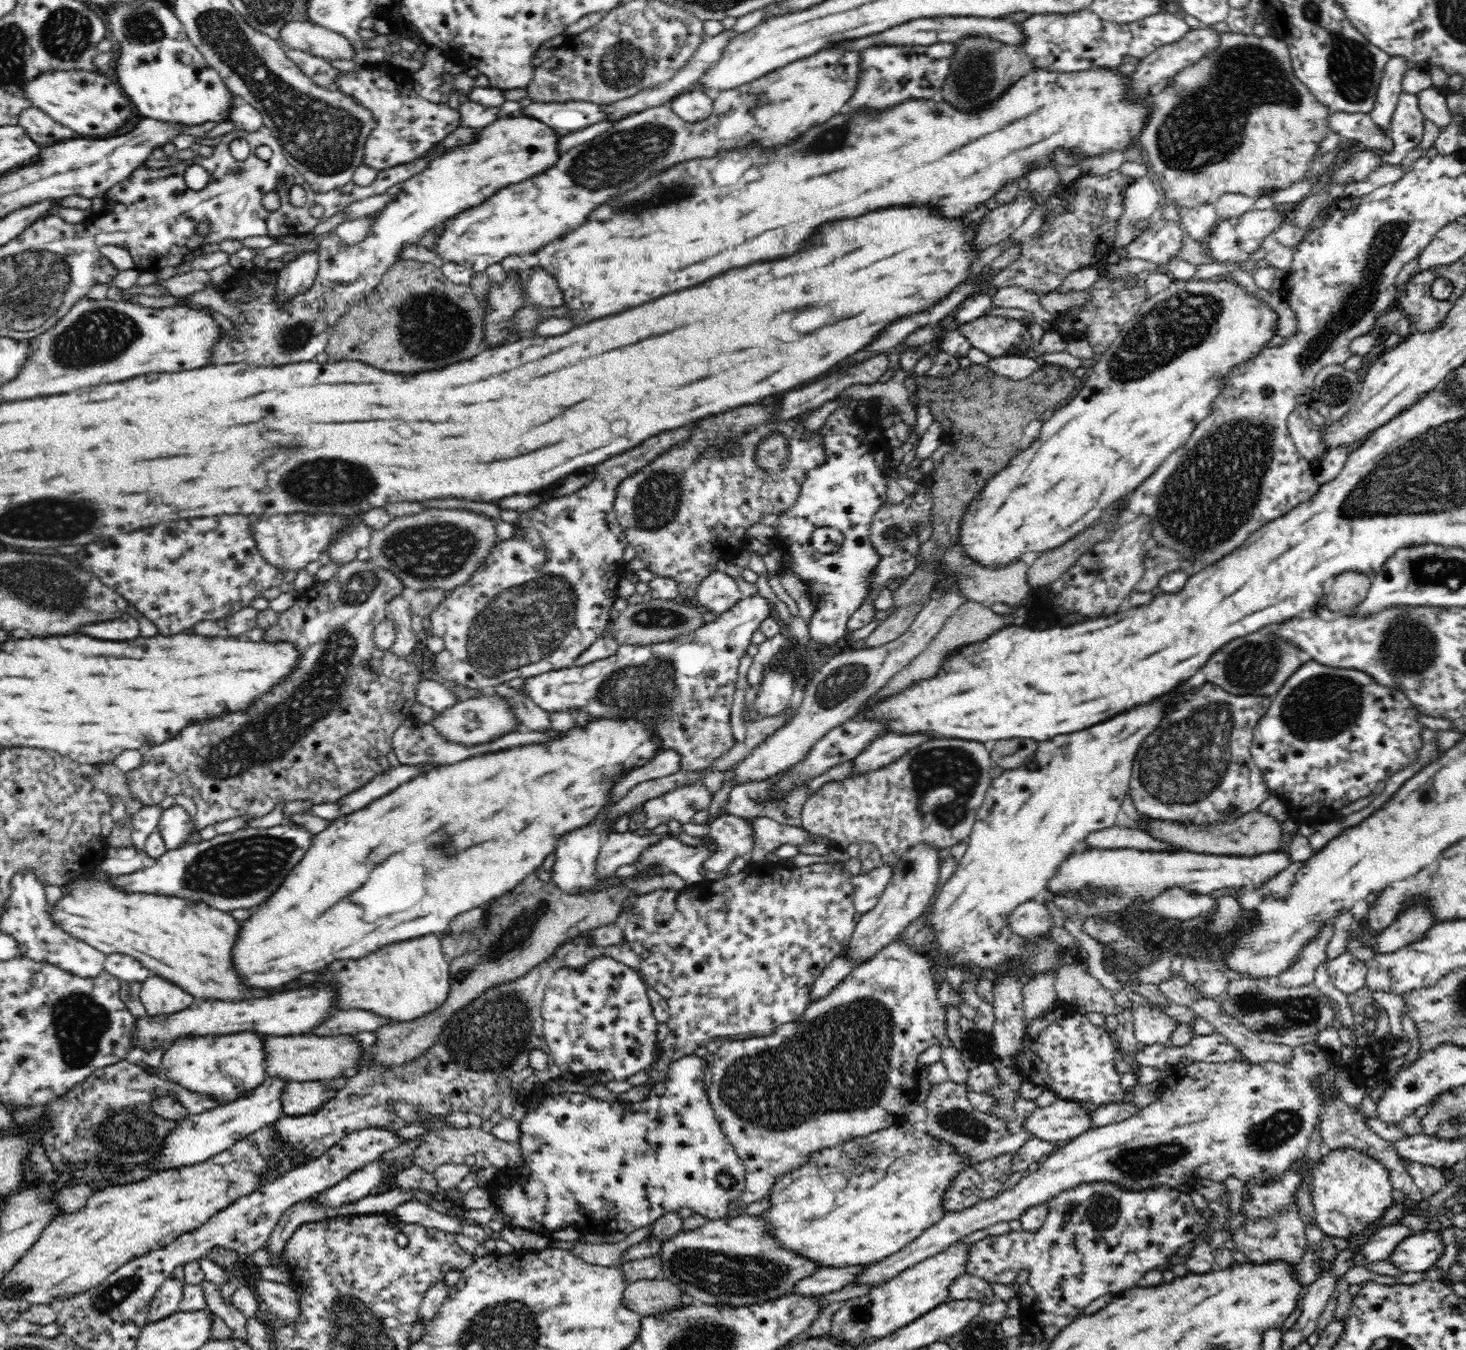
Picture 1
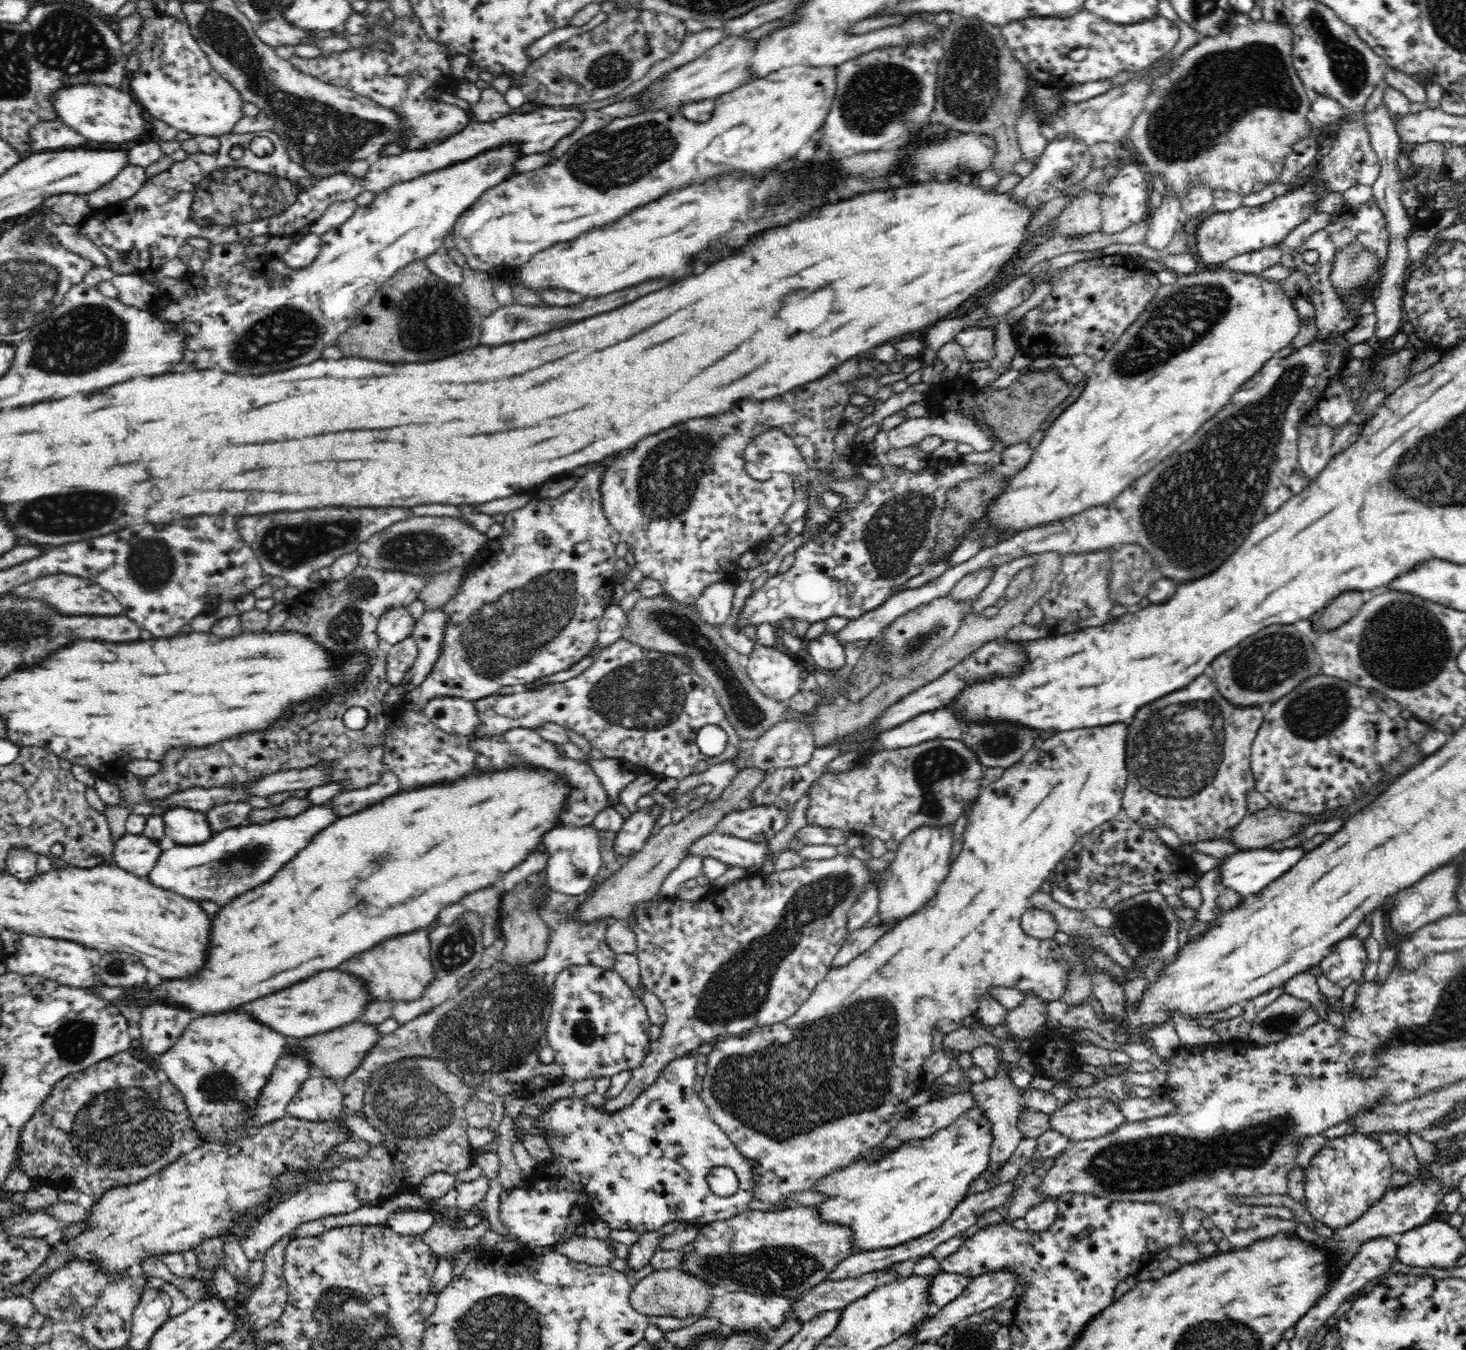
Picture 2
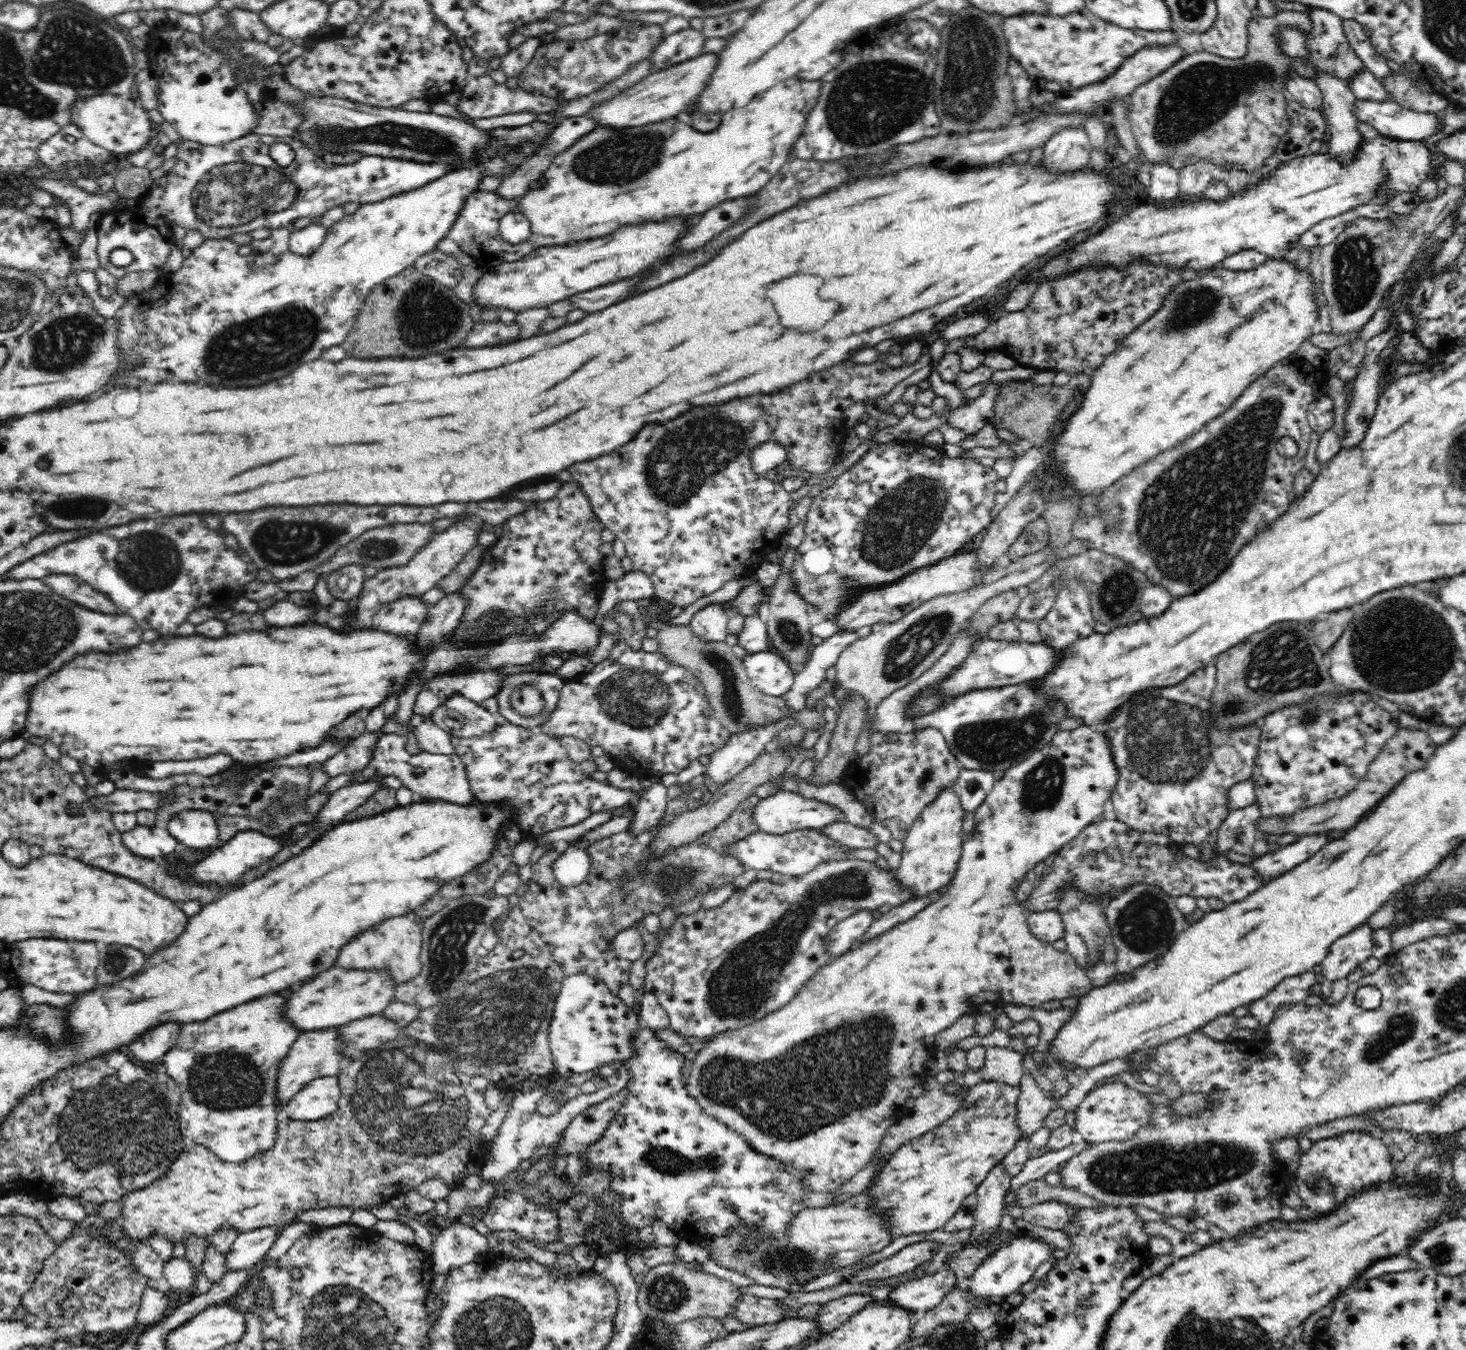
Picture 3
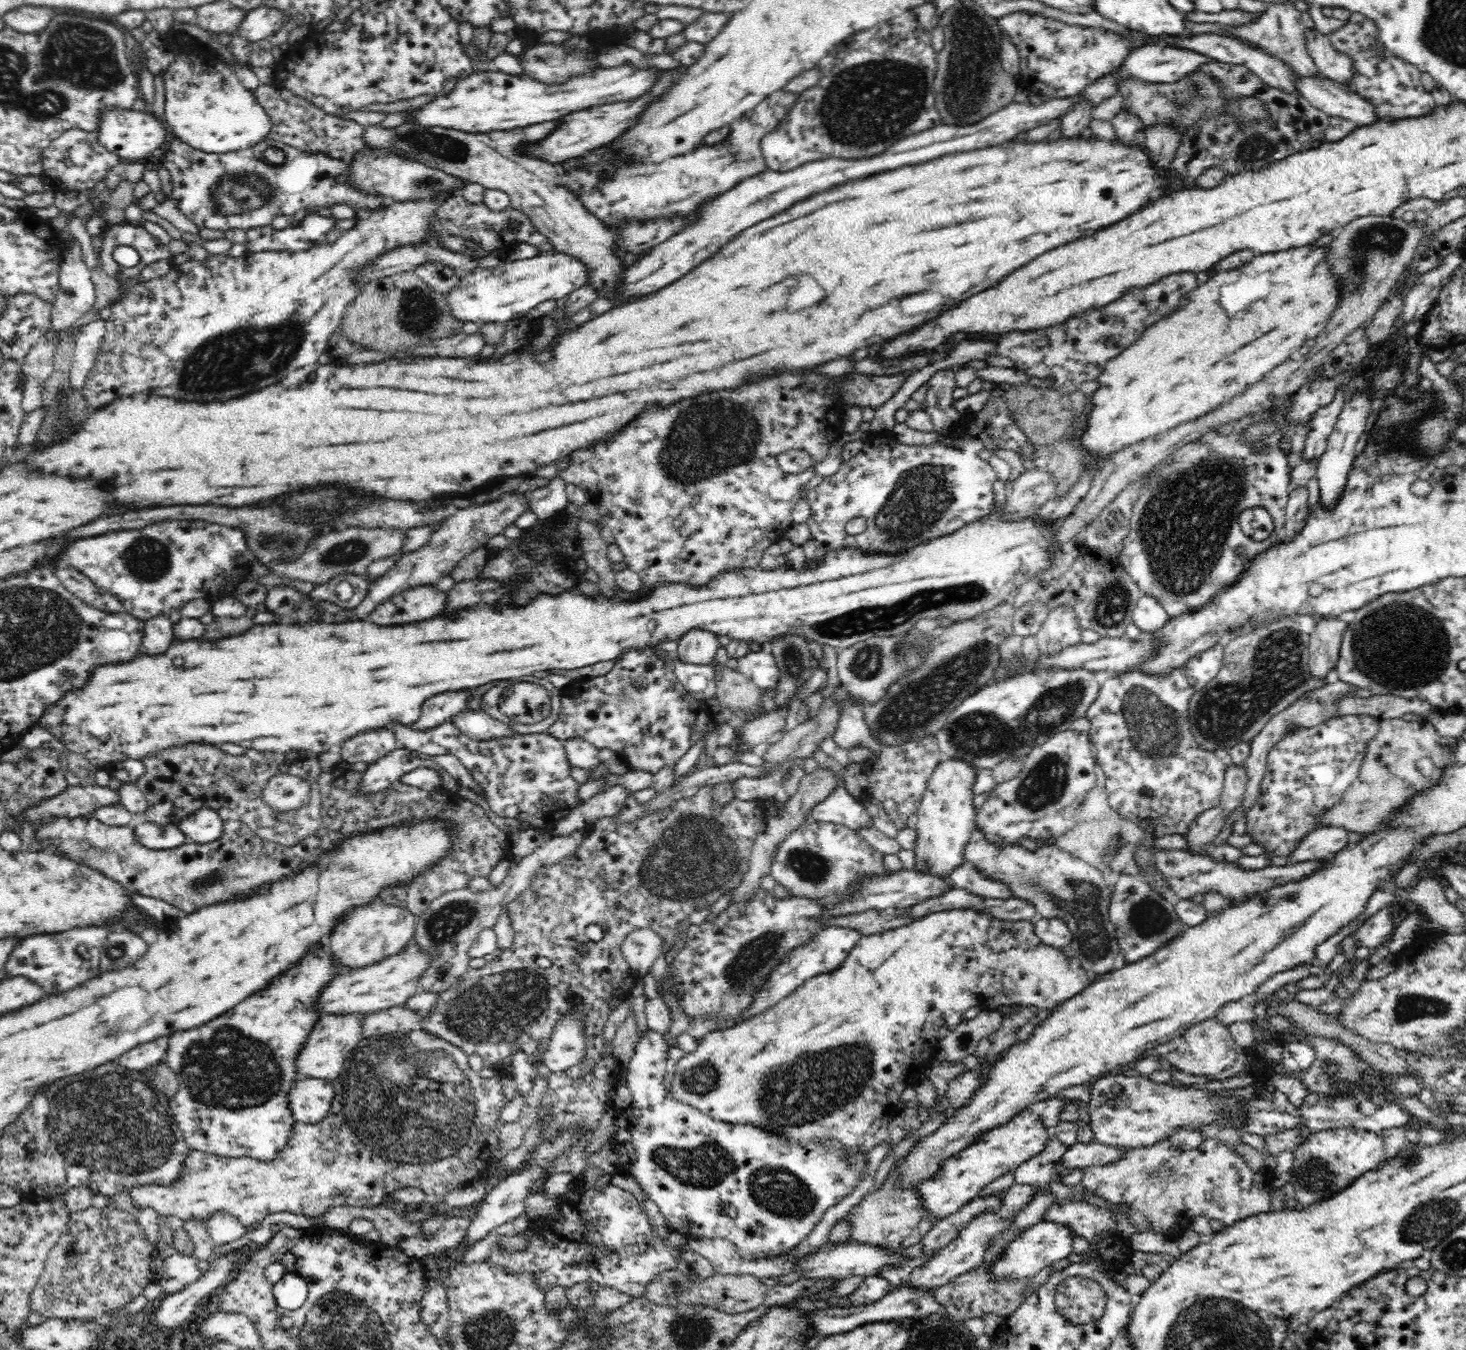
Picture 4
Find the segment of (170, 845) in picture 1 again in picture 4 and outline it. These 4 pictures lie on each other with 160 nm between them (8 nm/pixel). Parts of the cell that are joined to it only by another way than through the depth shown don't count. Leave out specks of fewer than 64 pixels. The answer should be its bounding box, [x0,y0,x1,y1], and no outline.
[178,808,223,844]

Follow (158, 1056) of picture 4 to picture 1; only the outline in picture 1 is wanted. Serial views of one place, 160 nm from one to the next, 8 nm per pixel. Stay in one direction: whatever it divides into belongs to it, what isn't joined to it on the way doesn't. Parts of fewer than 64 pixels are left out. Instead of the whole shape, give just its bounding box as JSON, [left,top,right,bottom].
[139,974,193,1017]

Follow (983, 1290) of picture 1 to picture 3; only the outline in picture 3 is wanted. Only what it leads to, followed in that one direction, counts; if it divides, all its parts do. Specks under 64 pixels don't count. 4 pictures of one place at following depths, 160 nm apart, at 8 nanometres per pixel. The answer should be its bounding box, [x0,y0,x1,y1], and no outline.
[881,1268,961,1314]

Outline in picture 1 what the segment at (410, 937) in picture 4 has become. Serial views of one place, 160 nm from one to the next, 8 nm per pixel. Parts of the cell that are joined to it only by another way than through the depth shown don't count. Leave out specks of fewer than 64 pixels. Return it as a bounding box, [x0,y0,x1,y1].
[318,934,450,1023]

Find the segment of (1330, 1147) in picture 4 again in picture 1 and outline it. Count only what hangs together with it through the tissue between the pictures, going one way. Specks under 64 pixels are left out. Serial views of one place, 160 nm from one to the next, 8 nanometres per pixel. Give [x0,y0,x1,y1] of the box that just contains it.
[1310,1147,1394,1237]

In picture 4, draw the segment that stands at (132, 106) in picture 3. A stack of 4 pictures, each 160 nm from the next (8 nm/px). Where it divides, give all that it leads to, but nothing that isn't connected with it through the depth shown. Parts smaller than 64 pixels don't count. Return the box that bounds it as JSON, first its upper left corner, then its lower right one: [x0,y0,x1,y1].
[99,109,168,161]

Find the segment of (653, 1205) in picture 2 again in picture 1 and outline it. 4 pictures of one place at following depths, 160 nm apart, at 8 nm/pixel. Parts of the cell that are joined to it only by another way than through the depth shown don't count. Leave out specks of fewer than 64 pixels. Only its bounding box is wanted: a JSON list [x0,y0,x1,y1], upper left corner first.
[487,1055,746,1236]

